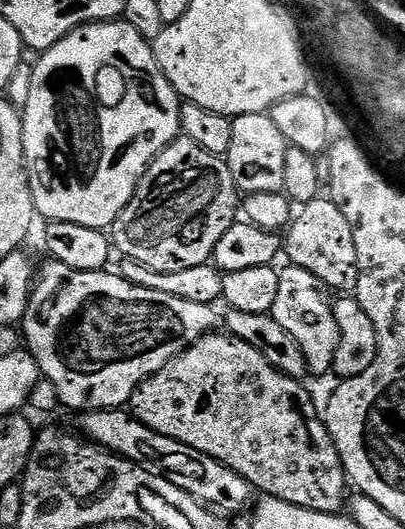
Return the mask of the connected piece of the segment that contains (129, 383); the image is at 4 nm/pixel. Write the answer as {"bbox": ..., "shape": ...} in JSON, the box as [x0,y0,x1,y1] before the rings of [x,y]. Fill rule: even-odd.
{"bbox":[21,261,221,413],"shape":[[[47,261],[43,268],[38,268],[37,278],[34,280],[31,288],[31,296],[27,302],[27,308],[23,314],[21,330],[27,338],[25,343],[26,350],[31,352],[31,355],[37,361],[39,373],[42,378],[49,380],[57,389],[57,397],[60,404],[65,408],[72,407],[78,413],[86,413],[89,411],[114,411],[123,409],[130,404],[132,397],[135,396],[136,389],[143,384],[151,375],[155,375],[162,367],[169,365],[169,361],[173,361],[173,357],[177,357],[182,351],[189,350],[196,341],[203,338],[204,335],[214,332],[215,327],[220,326],[221,315],[215,312],[216,308],[210,303],[198,303],[197,301],[185,301],[181,297],[173,297],[169,293],[157,293],[157,289],[149,289],[141,285],[133,285],[122,275],[112,273],[110,270],[104,269],[101,271],[78,271],[77,269],[69,269],[69,265],[64,263],[56,263]]]}

